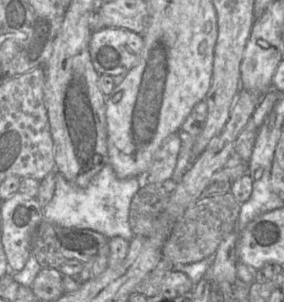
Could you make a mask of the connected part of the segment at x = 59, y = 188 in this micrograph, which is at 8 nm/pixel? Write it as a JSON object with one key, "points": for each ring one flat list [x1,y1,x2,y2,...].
{"points":[[109,163,84,188,68,182,56,171,54,195,43,208,43,216,47,221,62,227,91,229,108,239,119,236,130,241,134,237,129,224,130,205,143,183,142,177,119,179]]}

